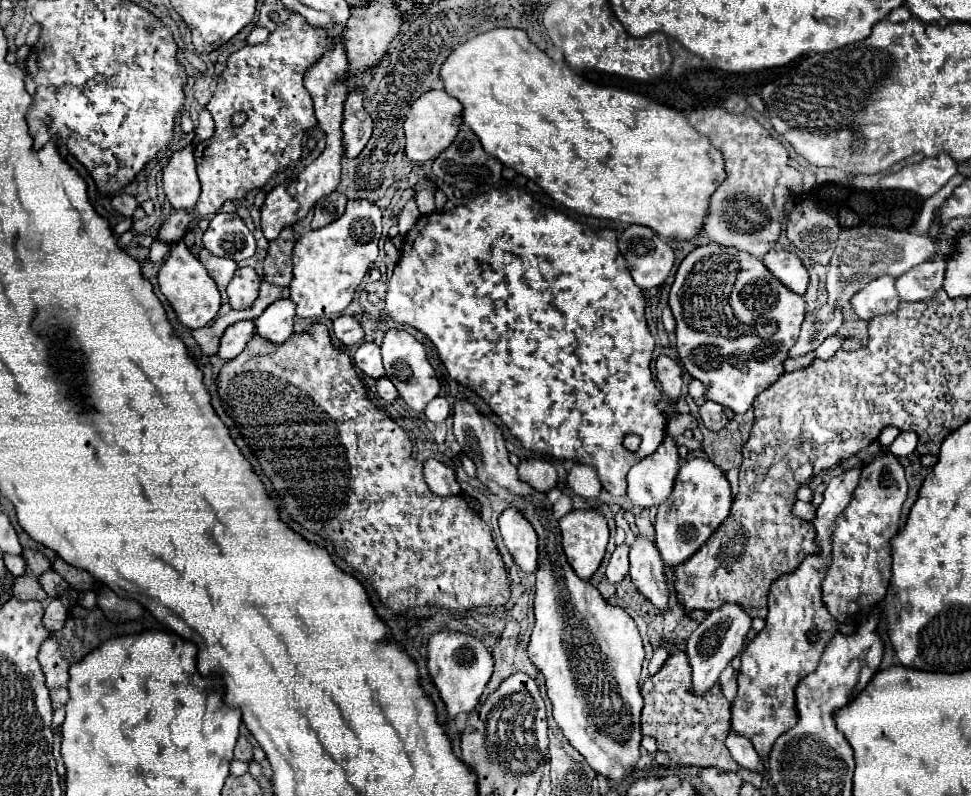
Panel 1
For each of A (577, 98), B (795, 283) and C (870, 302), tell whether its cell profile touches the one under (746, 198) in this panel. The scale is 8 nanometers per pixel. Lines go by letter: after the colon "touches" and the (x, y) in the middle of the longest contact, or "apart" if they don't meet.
A: touches (723, 163)
B: touches (767, 253)
C: apart

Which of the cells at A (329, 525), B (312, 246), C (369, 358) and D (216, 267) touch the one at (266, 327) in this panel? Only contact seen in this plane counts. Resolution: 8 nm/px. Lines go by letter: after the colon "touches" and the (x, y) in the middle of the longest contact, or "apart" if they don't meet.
A: touches (269, 341)
B: touches (294, 305)
C: apart
D: apart

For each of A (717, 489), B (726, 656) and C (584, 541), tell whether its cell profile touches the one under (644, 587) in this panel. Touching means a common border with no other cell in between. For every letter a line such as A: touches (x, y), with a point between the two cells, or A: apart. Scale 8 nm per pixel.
A: touches (659, 553)
B: apart
C: apart

